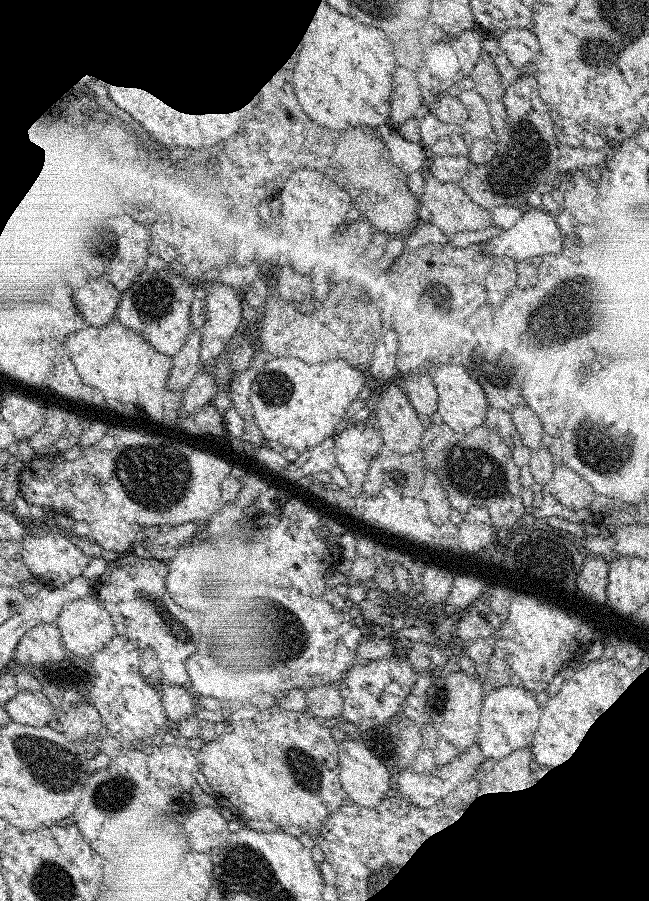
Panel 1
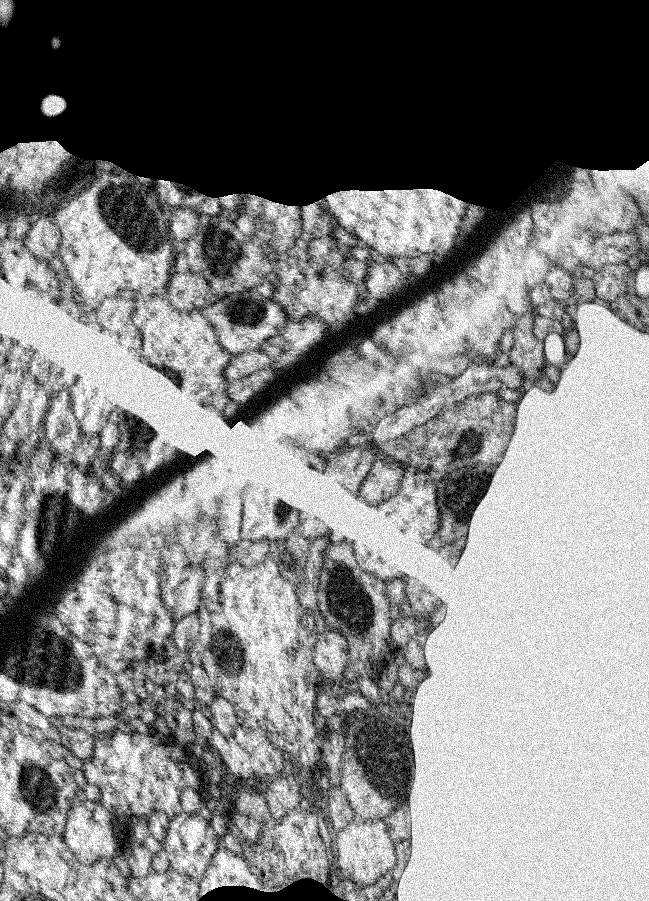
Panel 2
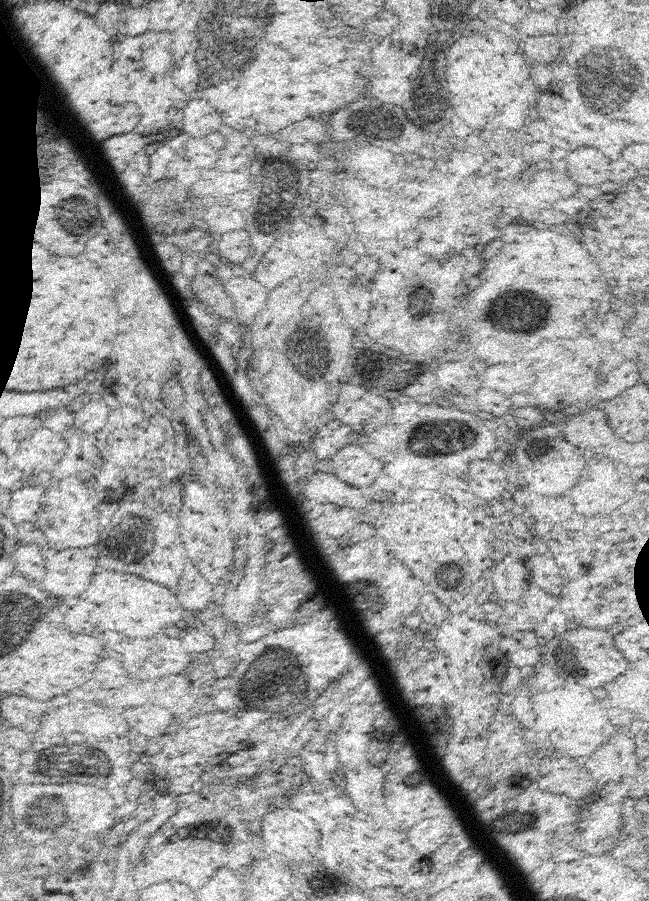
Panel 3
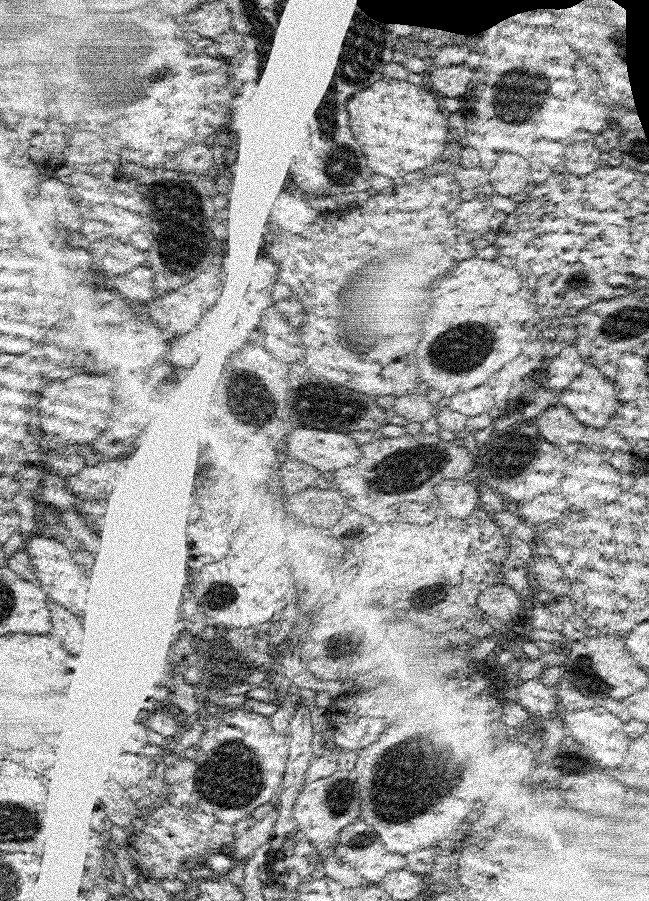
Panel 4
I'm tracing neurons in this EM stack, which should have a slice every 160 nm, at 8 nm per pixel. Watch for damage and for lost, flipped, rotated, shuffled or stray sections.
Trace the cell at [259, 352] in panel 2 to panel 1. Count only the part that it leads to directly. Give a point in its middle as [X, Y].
[184, 367]

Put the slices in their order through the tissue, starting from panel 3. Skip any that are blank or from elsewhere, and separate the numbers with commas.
3, 4, 1, 2

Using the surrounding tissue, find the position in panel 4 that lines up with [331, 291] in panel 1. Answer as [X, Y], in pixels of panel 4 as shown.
[119, 461]

